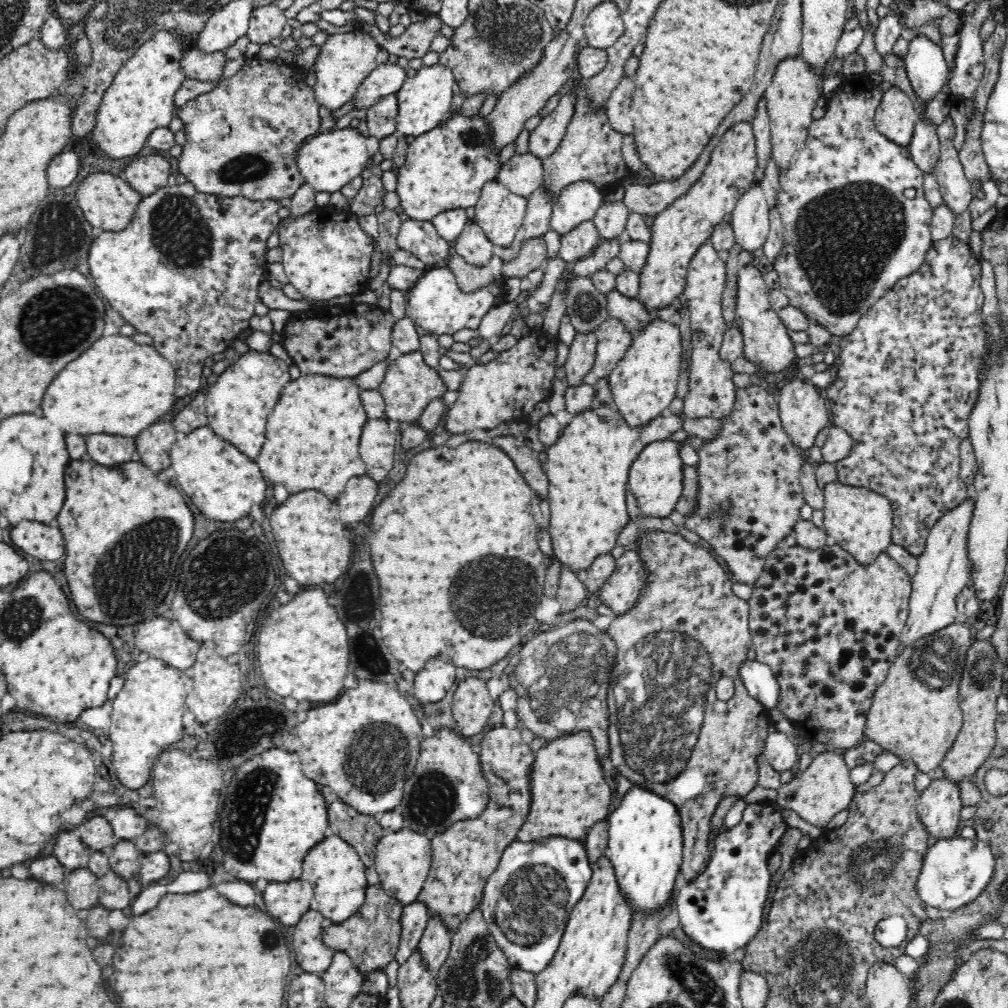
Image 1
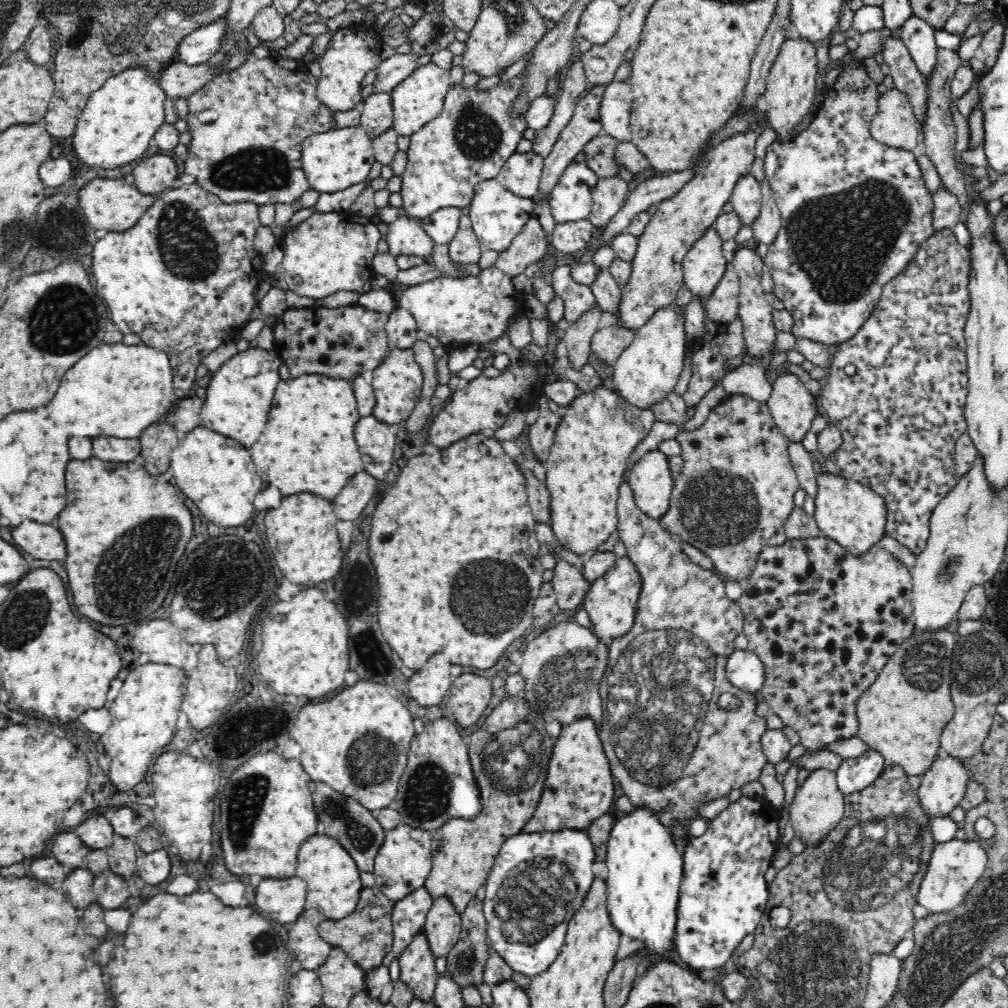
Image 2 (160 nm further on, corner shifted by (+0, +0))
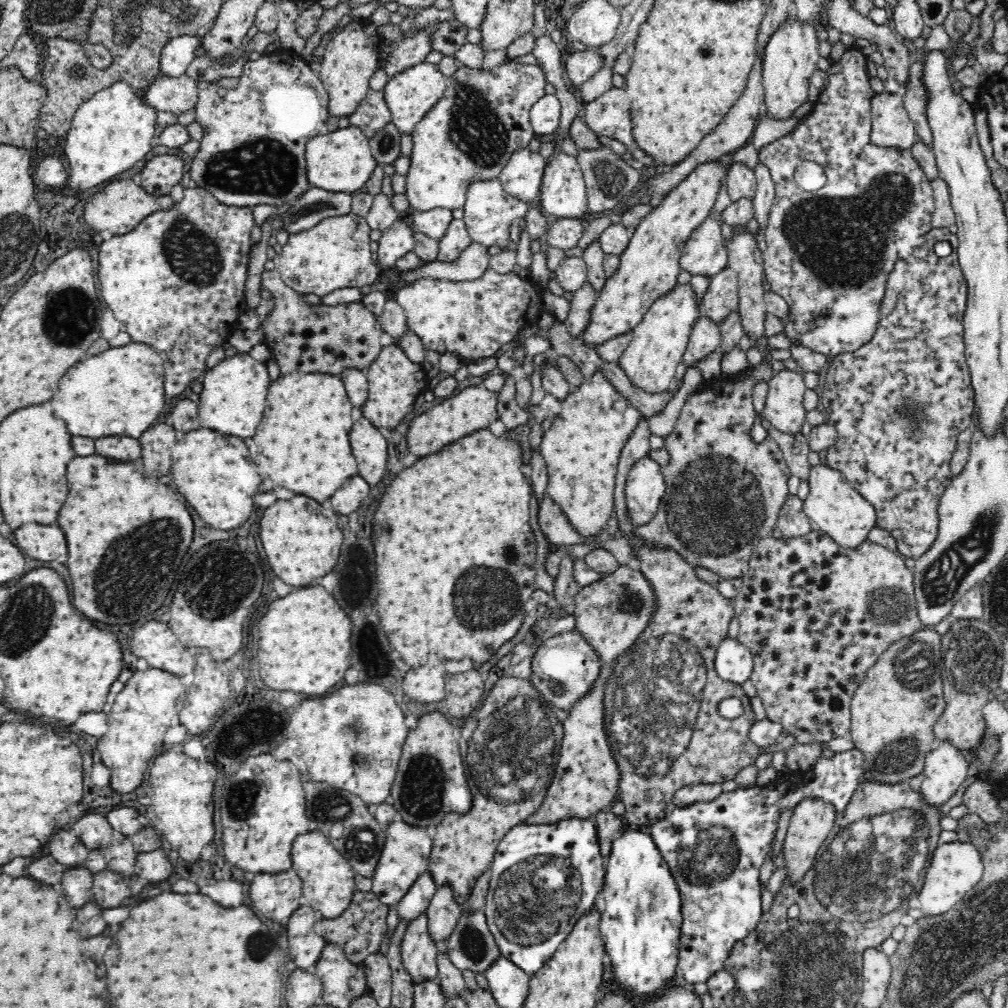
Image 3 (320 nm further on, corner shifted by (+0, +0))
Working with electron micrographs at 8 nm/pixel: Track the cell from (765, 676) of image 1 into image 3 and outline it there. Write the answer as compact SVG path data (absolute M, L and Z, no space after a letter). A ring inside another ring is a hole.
M726 636L716 648L715 672L737 686L746 682L753 670L753 652L737 638Z

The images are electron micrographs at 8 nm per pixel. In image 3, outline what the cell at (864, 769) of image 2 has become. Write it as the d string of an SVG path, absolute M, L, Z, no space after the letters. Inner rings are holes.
M856 748L834 752L829 758L820 755L809 770L782 771L778 778L763 786L738 785L732 791L722 791L714 798L715 800L701 801L682 807L670 802L660 820L643 827L652 837L654 846L658 847L664 861L668 863L668 869L681 894L683 923L679 938L681 943L677 968L682 972L688 985L706 983L710 976L721 970L734 943L746 938L762 918L760 905L762 889L758 881L758 872L768 852L771 851L781 813L787 809L793 812L800 802L810 800L810 797L823 804L830 804L836 814L844 811L862 780L862 766L864 766L864 755Z

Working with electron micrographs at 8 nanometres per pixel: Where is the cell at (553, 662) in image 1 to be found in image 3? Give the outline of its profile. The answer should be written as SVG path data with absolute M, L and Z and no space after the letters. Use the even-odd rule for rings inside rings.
M576 631L547 638L538 645L532 658L531 683L540 694L557 709L569 710L596 682L601 661L586 639Z

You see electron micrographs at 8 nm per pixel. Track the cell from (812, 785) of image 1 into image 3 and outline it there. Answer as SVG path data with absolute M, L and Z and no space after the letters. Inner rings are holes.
M814 797L810 800L804 800L796 806L788 823L785 839L783 842L782 856L784 861L784 868L786 870L785 882L788 885L798 884L805 875L813 867L816 856L822 844L829 838L829 832L834 826L836 818L836 811L830 804L823 804Z

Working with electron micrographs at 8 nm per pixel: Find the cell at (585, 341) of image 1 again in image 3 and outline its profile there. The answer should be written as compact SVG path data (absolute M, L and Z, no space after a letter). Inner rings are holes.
M584 282L578 290L574 291L572 298L568 300L568 316L566 316L565 326L572 336L581 336L581 333L588 327L588 316L598 292L588 282Z

